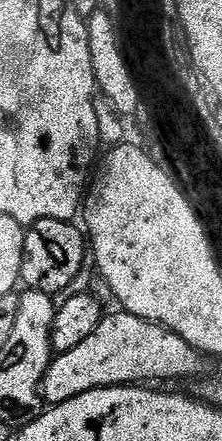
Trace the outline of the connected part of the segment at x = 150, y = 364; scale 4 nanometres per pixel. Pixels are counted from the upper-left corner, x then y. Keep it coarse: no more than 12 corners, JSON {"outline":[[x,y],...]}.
{"outline":[[116,310],[42,378],[47,405],[199,375],[180,334]]}

